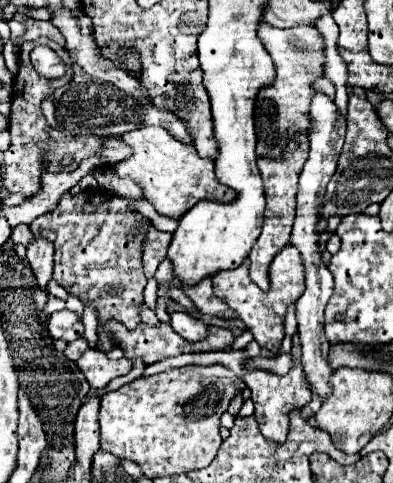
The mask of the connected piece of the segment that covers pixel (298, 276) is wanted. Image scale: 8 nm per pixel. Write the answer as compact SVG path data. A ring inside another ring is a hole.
M286 245L270 263L270 289L262 291L252 283L249 275L249 259L232 271L218 271L214 277L214 295L220 297L244 325L254 335L260 347L278 351L284 337L284 313L290 303L294 303L300 293L304 293L304 265L300 261L300 251L294 245Z

